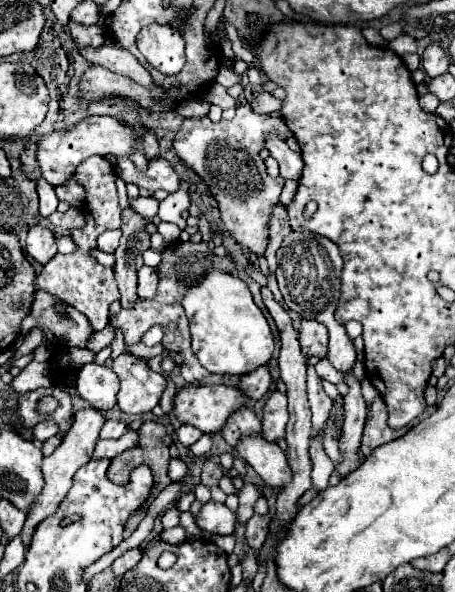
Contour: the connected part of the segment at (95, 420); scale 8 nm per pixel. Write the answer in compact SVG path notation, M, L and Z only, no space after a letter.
M86 406L84 410L80 410L80 412L74 414L74 424L72 424L72 428L68 430L66 438L62 440L62 444L52 452L52 460L50 460L50 456L44 458L44 464L42 464L44 488L42 488L40 496L36 496L36 504L32 504L32 508L28 510L24 528L22 528L22 532L20 532L22 542L24 542L24 548L28 548L30 538L32 538L32 534L34 534L36 526L38 526L44 518L48 518L50 514L54 514L56 508L60 506L60 502L64 500L64 496L68 494L68 490L70 490L70 486L72 486L72 478L74 478L76 470L78 470L80 466L84 466L84 464L88 464L88 460L90 460L90 456L92 456L92 450L94 450L94 446L96 446L96 442L98 442L100 428L104 426L104 422L106 422L106 418L104 418L102 412L98 412L98 410L90 408L90 406Z

